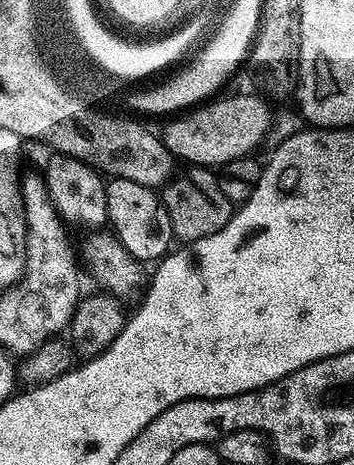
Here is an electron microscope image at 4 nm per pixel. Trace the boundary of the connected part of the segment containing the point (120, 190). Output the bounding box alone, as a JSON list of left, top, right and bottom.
[105,177,173,263]

